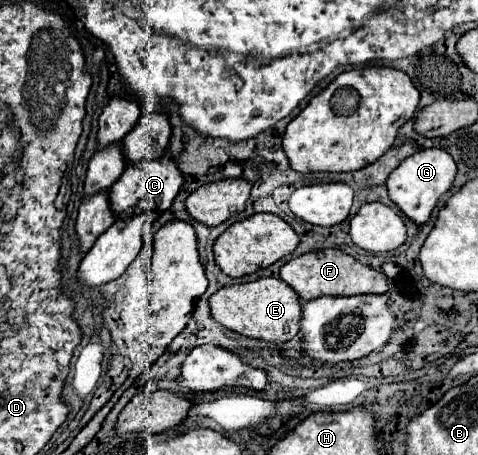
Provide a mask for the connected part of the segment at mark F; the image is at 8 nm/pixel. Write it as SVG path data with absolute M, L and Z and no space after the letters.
M313 250L289 260L281 268L281 280L285 280L301 300L313 300L319 296L355 296L355 294L383 294L387 292L387 276L371 266L361 264L353 256L337 250Z

